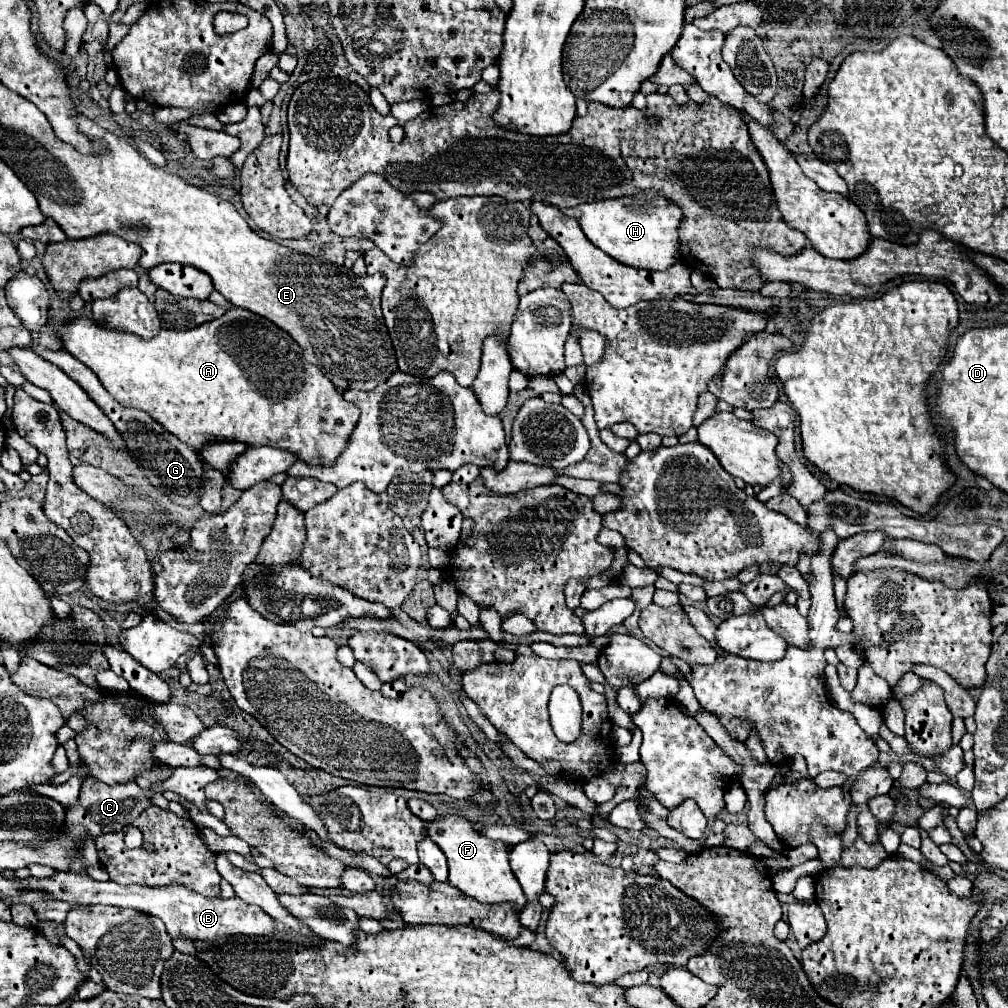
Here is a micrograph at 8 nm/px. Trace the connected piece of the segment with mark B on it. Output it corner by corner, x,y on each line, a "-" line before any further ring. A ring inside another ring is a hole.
55,872
51,878
25,878
23,884
29,890
41,890
49,892
57,900
65,902
81,902
81,904
107,904
107,906
119,906
119,908
133,908
151,916
157,916
163,920
167,934
171,940
185,938
185,940
199,940
207,944
219,944
229,936
271,936
275,932
275,920
265,914
259,906
245,904
239,900
239,896
231,898
205,898
197,892
191,892
191,888
183,888
183,884
169,884
169,886
141,886
141,884
115,884
109,882
95,882
87,874
77,876
69,872

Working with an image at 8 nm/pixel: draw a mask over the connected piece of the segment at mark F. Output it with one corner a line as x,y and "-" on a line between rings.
445,812
437,814
431,822
427,822
427,836
443,850
449,862
449,880
455,888
465,892
467,896
483,902
483,904
499,904
513,902
519,910
525,906
523,890
515,880
509,868
509,844
503,840
491,840
481,834
479,824
471,822
459,814

